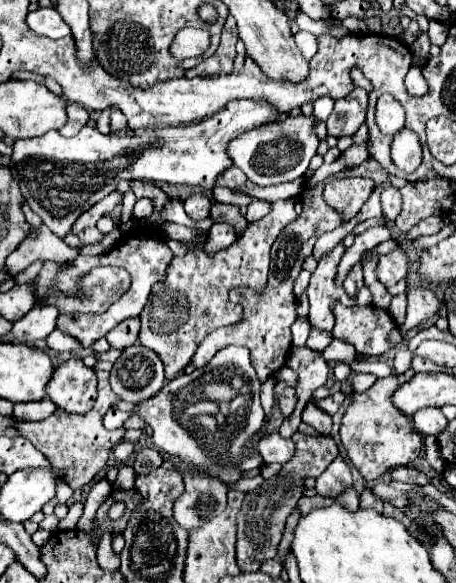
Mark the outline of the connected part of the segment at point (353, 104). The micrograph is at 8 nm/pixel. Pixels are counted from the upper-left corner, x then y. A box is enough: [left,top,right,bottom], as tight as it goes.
[326,88,368,138]

